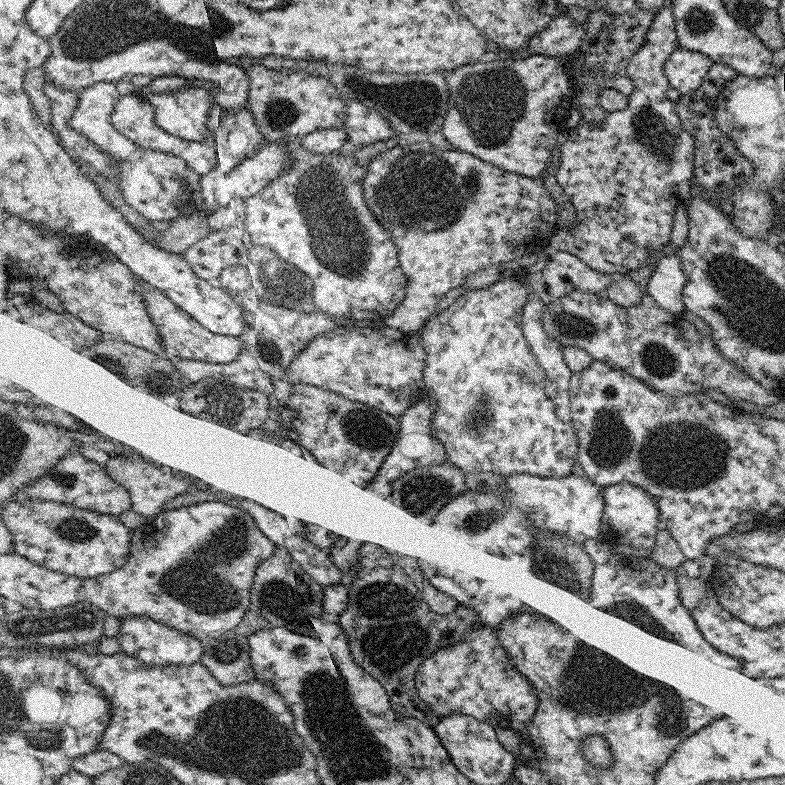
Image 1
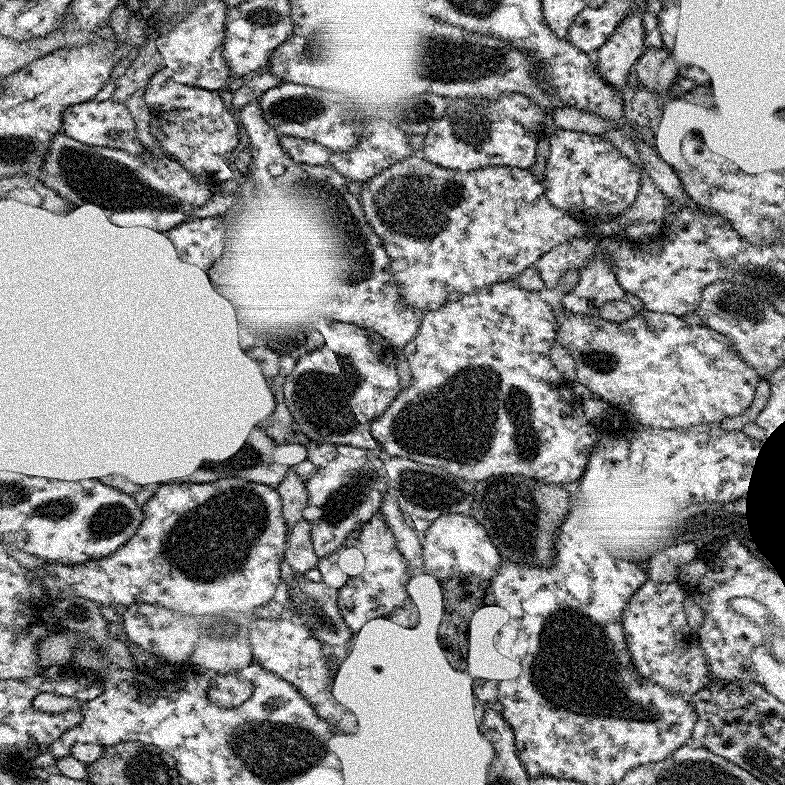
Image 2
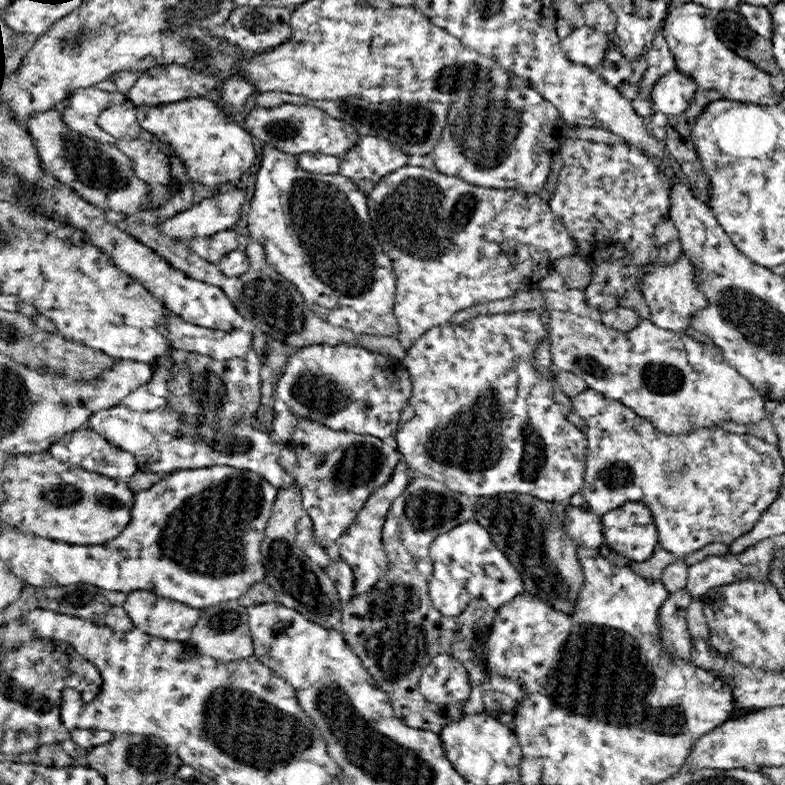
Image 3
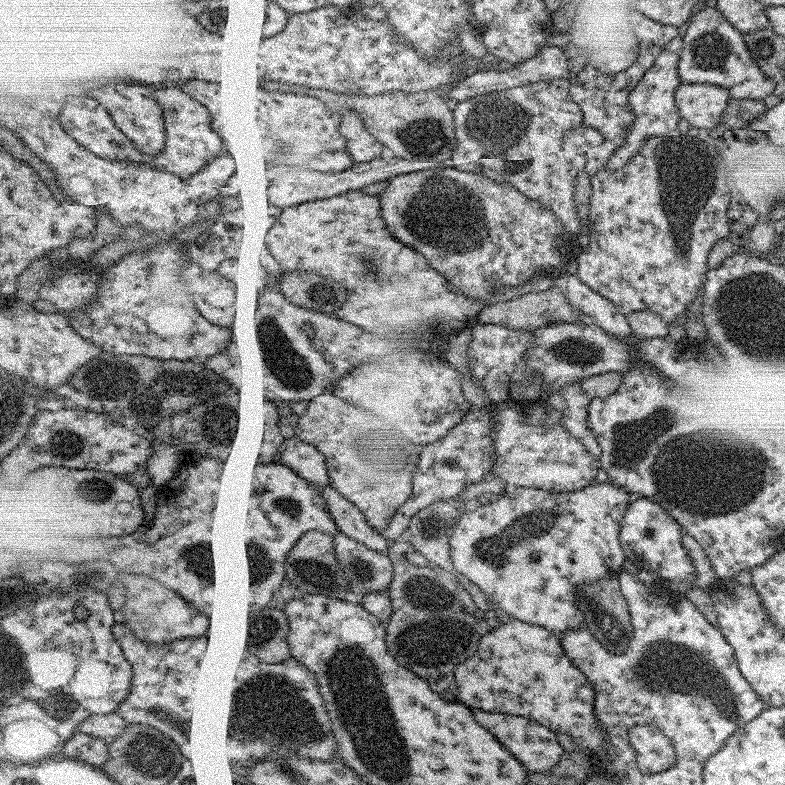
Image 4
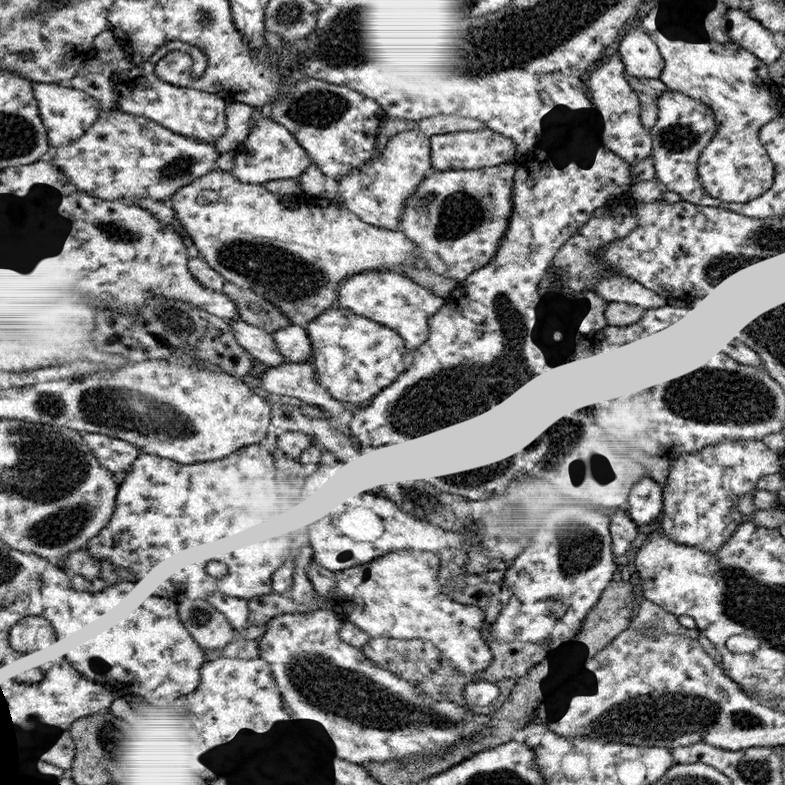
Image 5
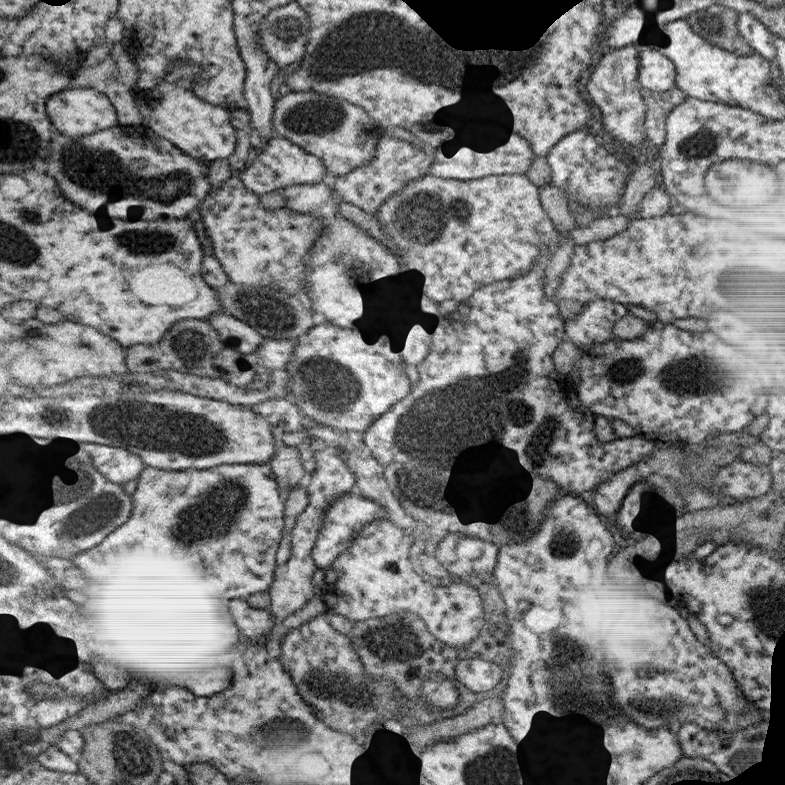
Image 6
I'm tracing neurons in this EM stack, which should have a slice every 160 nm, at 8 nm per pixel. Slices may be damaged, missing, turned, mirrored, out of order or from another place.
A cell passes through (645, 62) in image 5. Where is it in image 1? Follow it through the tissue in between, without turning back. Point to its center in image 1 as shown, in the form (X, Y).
(686, 70)

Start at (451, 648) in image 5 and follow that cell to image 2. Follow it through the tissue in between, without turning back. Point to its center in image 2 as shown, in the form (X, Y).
(380, 582)

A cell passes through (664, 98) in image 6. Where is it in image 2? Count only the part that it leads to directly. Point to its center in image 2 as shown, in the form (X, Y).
(654, 107)

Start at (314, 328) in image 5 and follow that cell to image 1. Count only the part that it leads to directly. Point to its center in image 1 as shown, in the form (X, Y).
(368, 364)

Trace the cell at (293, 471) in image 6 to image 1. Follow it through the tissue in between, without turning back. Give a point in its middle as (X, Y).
(284, 602)

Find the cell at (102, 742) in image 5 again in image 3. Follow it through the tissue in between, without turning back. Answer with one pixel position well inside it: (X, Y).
(132, 761)

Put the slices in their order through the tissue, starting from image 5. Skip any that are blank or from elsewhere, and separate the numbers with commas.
5, 6, 2, 3, 1, 4

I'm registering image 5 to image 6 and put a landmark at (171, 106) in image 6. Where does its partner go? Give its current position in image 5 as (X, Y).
(165, 96)

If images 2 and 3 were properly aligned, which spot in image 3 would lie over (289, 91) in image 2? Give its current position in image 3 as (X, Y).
(295, 103)

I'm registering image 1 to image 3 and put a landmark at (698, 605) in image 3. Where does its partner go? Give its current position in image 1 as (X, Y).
(700, 581)

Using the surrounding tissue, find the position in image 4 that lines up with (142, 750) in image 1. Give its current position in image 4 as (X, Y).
(144, 721)

